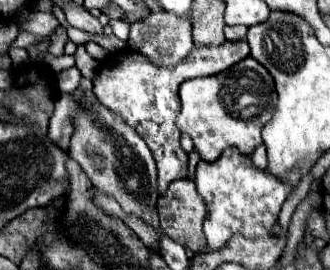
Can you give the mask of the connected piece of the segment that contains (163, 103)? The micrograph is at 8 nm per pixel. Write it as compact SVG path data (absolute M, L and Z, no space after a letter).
M226 41L218 47L212 47L212 45L192 47L192 51L186 55L182 63L170 65L170 67L152 65L148 57L142 57L142 53L134 49L116 51L100 65L92 81L94 95L104 107L124 117L124 121L132 129L136 129L136 133L152 149L156 157L156 165L158 165L158 195L164 195L172 181L184 179L186 167L188 167L188 155L180 147L180 131L174 125L180 113L180 97L178 97L180 83L192 77L206 77L206 75L222 73L230 69L234 63L246 59L248 55L250 55L250 47L246 41L234 41L234 43Z

